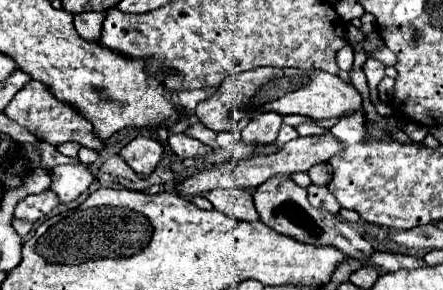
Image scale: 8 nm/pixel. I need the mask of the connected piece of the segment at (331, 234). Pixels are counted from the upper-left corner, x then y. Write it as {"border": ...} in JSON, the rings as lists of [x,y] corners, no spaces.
{"border":[[[273,176],[265,184],[257,186],[257,192],[253,194],[255,208],[261,216],[261,222],[273,228],[275,232],[281,232],[283,236],[293,236],[293,240],[301,240],[305,244],[329,244],[337,248],[339,252],[347,256],[367,258],[373,252],[373,246],[359,234],[355,228],[347,222],[341,222],[337,216],[317,210],[307,200],[307,190],[291,182],[287,176]]]}

